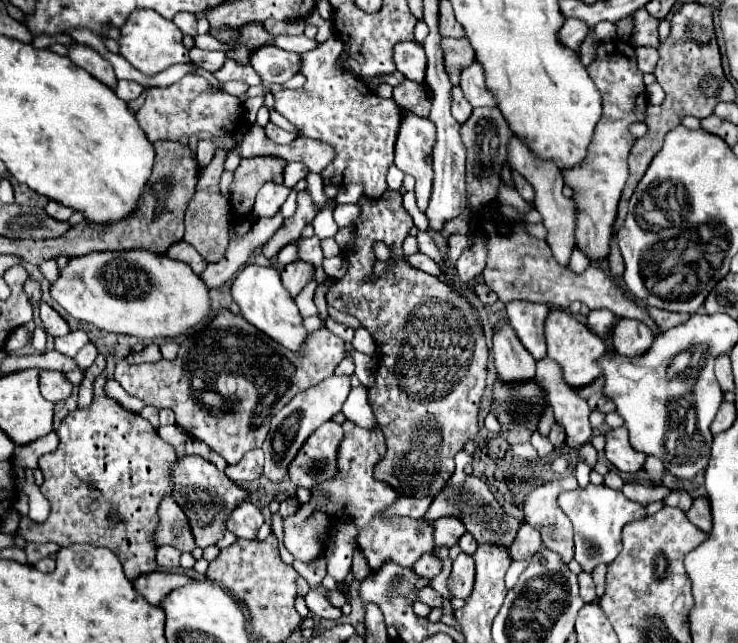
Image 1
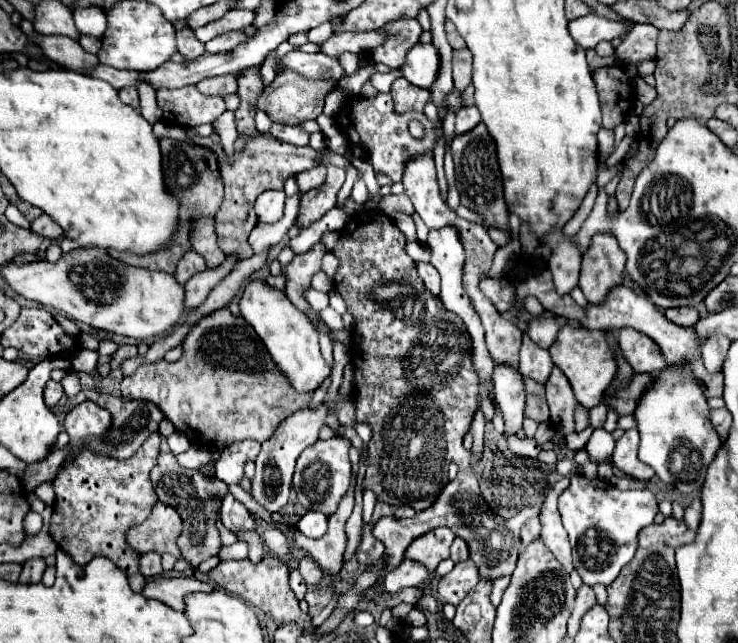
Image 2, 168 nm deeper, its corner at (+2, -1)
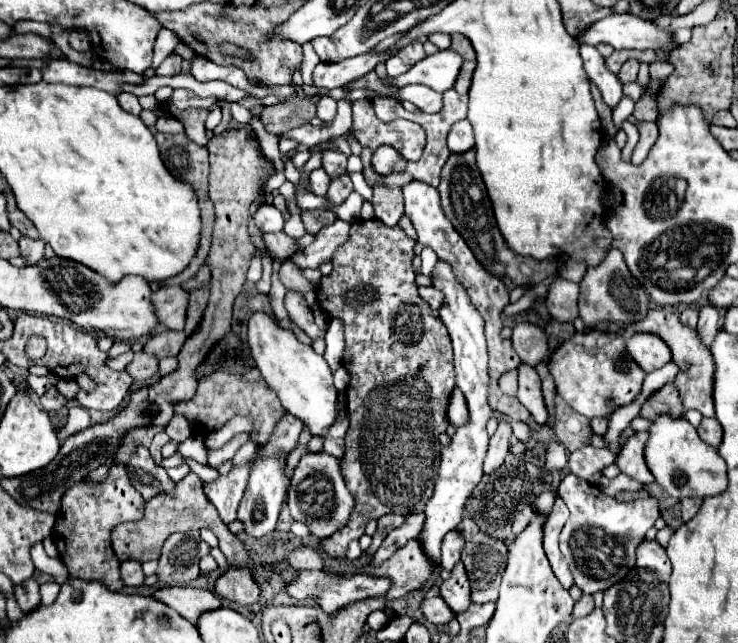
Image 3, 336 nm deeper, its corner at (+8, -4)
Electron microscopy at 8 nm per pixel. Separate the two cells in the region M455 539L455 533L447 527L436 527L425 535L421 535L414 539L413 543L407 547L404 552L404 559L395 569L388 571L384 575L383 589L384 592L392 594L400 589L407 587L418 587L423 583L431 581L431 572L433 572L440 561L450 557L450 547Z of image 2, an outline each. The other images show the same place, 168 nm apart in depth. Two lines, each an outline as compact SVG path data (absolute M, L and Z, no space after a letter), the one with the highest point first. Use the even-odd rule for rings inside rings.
M436 527L425 535L414 539L404 552L404 558L421 563L431 573L440 561L450 557L450 547L455 539L455 533L447 527Z
M404 558L399 566L384 575L383 589L392 594L407 587L418 587L431 579L430 572L421 563Z

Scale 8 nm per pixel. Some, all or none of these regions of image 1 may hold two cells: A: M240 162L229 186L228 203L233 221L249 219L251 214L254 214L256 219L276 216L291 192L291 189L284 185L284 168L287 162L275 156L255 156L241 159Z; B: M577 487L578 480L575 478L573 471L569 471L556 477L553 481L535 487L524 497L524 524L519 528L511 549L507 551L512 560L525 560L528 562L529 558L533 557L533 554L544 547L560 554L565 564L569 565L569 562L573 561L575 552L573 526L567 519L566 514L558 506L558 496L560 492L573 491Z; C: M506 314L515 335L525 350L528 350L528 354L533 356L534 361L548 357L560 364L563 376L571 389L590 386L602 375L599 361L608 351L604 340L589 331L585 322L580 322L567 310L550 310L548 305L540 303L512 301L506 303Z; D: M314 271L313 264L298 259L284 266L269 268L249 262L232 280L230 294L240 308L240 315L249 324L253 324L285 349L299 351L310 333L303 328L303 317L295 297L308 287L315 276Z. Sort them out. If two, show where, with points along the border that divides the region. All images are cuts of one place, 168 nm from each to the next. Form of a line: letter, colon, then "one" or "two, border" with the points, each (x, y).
A: two, border (283, 185), (268, 181), (256, 193), (252, 207), (254, 213)
B: two, border (524, 523), (532, 525), (538, 531), (542, 546)
C: two, border (550, 310), (543, 324), (547, 356)
D: two, border (277, 266), (280, 282), (294, 299)

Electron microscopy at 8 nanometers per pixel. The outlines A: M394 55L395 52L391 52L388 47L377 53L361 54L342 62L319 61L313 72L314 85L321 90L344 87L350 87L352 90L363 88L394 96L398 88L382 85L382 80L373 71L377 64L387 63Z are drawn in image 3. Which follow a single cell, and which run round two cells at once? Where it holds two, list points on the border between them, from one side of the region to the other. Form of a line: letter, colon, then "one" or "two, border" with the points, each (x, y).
A: two, border (373, 71), (349, 82), (346, 86)

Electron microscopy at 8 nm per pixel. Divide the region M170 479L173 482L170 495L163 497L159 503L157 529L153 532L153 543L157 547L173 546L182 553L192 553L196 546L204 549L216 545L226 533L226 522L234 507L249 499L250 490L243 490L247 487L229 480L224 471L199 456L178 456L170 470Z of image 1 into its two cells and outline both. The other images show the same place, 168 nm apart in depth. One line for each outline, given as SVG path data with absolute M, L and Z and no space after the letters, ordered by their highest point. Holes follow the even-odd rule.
M178 456L170 470L170 479L173 484L169 496L187 517L195 545L203 549L216 545L223 538L228 516L234 507L249 499L250 490L243 490L247 487L229 480L224 471L199 456Z
M163 497L158 506L158 524L153 532L153 543L157 547L173 546L182 553L195 550L193 533L189 521L173 498Z

